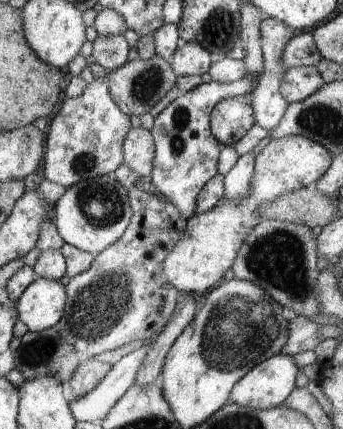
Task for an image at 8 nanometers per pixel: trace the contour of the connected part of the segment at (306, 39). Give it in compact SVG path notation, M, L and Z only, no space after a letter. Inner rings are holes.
M311 31L297 34L285 45L282 61L286 68L315 66L322 59L314 43L314 36Z

